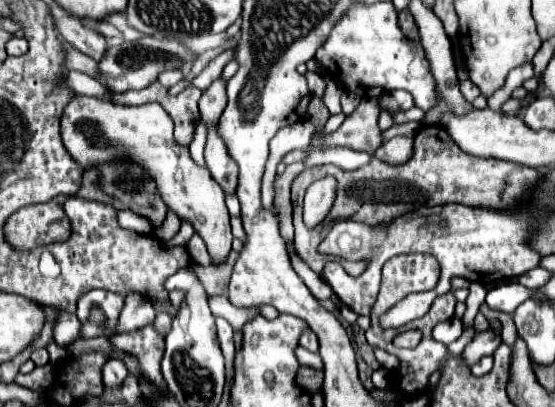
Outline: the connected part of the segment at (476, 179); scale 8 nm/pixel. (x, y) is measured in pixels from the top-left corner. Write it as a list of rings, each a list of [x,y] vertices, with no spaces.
[[[422,126],[414,136],[414,154],[404,164],[388,164],[372,154],[372,160],[358,168],[358,172],[346,172],[338,166],[316,166],[304,170],[292,184],[292,208],[294,208],[294,228],[296,228],[296,252],[298,256],[314,270],[322,272],[324,264],[330,260],[338,260],[348,274],[362,274],[364,262],[346,262],[336,256],[326,256],[318,252],[318,242],[322,240],[318,230],[306,228],[302,220],[302,200],[306,188],[324,176],[334,176],[338,182],[336,200],[330,210],[330,220],[356,220],[364,224],[388,224],[396,216],[410,212],[412,208],[436,206],[436,204],[464,204],[470,208],[508,208],[520,192],[524,192],[524,184],[532,184],[536,180],[536,170],[528,166],[518,166],[516,162],[496,160],[472,156],[448,136],[448,132],[440,126]]]

